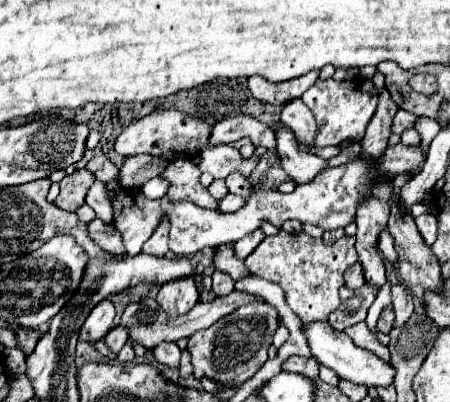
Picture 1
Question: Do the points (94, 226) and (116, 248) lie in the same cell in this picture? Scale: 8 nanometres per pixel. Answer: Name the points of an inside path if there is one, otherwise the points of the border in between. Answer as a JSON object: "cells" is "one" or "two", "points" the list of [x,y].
{"cells":"one","points":[[94,235]]}

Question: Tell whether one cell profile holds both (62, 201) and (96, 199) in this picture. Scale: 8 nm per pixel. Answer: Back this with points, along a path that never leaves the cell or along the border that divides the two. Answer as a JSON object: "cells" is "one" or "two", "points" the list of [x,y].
{"cells":"two","points":[[84,204],[86,192],[89,190],[90,184],[93,184],[94,180],[96,180]]}

